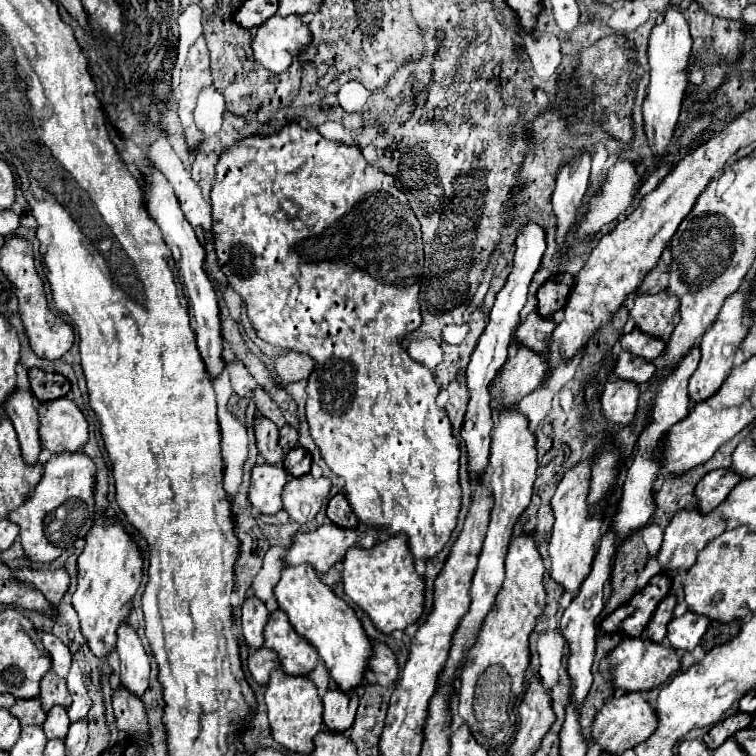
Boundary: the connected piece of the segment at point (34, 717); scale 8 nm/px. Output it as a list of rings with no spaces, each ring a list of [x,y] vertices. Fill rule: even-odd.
[[[39,698],[31,700],[17,700],[15,706],[9,710],[13,716],[19,718],[21,726],[41,726],[45,722],[45,712],[41,710]]]

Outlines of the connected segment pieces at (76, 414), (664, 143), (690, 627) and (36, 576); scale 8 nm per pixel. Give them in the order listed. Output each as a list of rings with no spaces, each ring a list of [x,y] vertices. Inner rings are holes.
[[[69,398],[43,402],[39,408],[39,440],[53,454],[77,452],[89,440],[87,420]]]
[[[667,8],[663,22],[657,24],[651,32],[651,40],[649,40],[651,82],[649,82],[649,88],[647,88],[645,102],[643,102],[643,118],[645,118],[645,132],[647,132],[647,138],[649,138],[649,146],[659,156],[665,154],[665,148],[671,144],[673,130],[677,126],[683,94],[685,94],[685,88],[687,88],[689,52],[691,52],[689,24],[679,10]]]
[[[687,610],[683,616],[673,618],[669,622],[667,640],[677,650],[693,650],[699,644],[701,636],[705,634],[707,624],[709,620],[705,620],[705,616],[699,616]]]
[[[65,568],[61,570],[17,570],[15,576],[21,582],[29,582],[33,584],[39,592],[45,594],[45,598],[51,604],[61,602],[61,598],[65,596],[67,588],[69,588],[69,574]]]

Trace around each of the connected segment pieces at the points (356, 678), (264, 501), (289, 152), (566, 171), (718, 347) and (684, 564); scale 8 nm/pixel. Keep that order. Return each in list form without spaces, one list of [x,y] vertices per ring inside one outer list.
[[[309,564],[285,566],[281,580],[275,586],[275,596],[277,596],[279,608],[289,616],[289,622],[293,624],[295,632],[303,636],[317,650],[331,680],[339,690],[351,692],[363,686],[367,670],[369,670],[369,676],[367,676],[369,682],[375,682],[381,686],[391,686],[399,680],[399,666],[389,646],[381,642],[373,642],[371,646],[371,640],[365,634],[361,620],[355,616],[353,608],[345,600],[337,598],[333,590],[321,582],[313,566]]]
[[[257,464],[251,470],[249,502],[259,514],[277,514],[283,508],[281,492],[287,484],[287,472],[283,466]]]
[[[287,124],[269,136],[249,136],[237,142],[233,148],[223,150],[215,166],[215,184],[211,190],[213,202],[213,242],[221,272],[227,276],[229,286],[243,296],[249,320],[257,330],[259,338],[271,346],[305,352],[315,360],[315,376],[307,384],[307,422],[311,436],[321,450],[327,466],[341,478],[345,478],[347,500],[357,518],[371,528],[383,528],[387,534],[405,534],[409,538],[409,550],[415,560],[435,558],[449,542],[451,532],[457,526],[457,514],[461,508],[461,486],[459,486],[459,442],[453,436],[447,412],[435,404],[439,388],[433,372],[409,358],[401,346],[401,338],[411,330],[419,328],[419,278],[423,274],[423,244],[421,226],[415,218],[405,194],[395,186],[395,178],[383,170],[373,168],[365,162],[357,146],[325,140],[315,128],[301,128],[299,124]]]
[[[583,152],[573,156],[557,174],[557,186],[553,192],[553,212],[557,216],[557,242],[563,246],[569,228],[577,218],[577,208],[589,186],[591,154]]]
[[[745,280],[745,284],[741,286],[741,290],[735,292],[735,294],[731,294],[725,300],[725,304],[723,304],[717,320],[711,324],[711,328],[703,334],[703,338],[699,342],[699,346],[701,346],[701,362],[699,362],[699,368],[695,370],[695,374],[689,380],[691,408],[697,402],[703,402],[703,400],[711,398],[721,388],[721,384],[725,382],[725,378],[729,376],[729,372],[733,368],[733,356],[735,356],[739,344],[745,340],[749,324],[751,324],[749,322],[751,314],[747,314],[747,296],[745,296],[745,294],[749,294],[747,290],[751,290],[751,288],[749,288],[749,282]]]
[[[695,508],[689,510],[679,510],[671,524],[665,528],[665,538],[663,546],[657,554],[657,560],[663,562],[663,572],[675,572],[677,568],[691,568],[697,560],[697,554],[709,544],[711,538],[717,538],[719,534],[725,532],[725,518],[719,514],[701,514]]]

